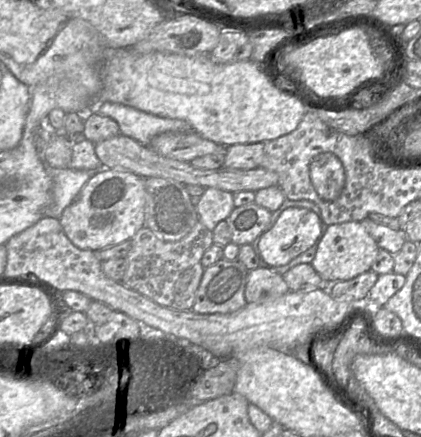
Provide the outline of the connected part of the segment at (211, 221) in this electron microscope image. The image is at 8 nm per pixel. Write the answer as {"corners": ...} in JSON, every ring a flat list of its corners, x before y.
{"corners":[[205,188,204,193,196,205,196,212,199,222,202,223,207,229,213,231,215,226,222,220,226,220,234,209,233,193,223,191,216,188]]}

